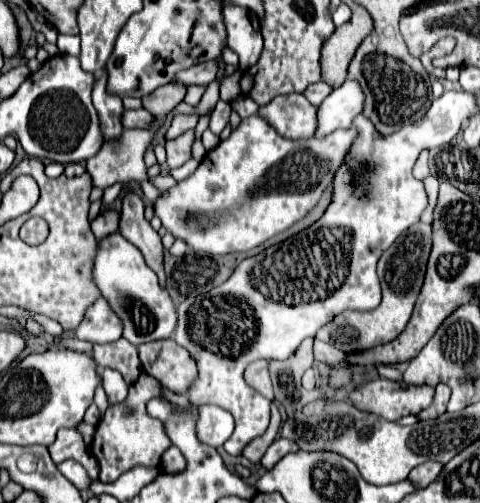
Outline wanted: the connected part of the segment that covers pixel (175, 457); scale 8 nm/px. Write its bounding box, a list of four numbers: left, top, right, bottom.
[159,446,185,474]

